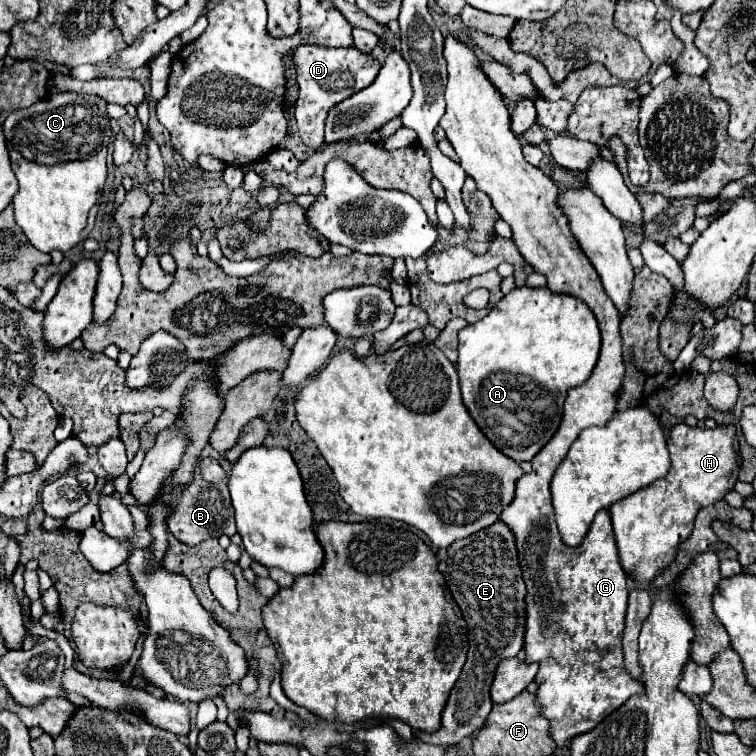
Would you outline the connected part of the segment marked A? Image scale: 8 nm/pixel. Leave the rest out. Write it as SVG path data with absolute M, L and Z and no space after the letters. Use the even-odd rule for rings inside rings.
M517 287L511 293L507 293L495 307L493 311L483 317L481 321L477 321L475 325L467 325L465 329L459 331L459 359L457 359L457 375L459 375L459 387L461 387L461 397L463 397L463 405L467 407L469 415L473 417L473 421L479 425L479 429L485 433L485 437L507 457L511 457L513 461L521 463L521 461L531 461L555 435L559 423L561 423L561 413L563 413L563 401L567 397L567 391L571 387L577 387L581 383L587 381L587 377L591 375L595 363L597 363L597 355L599 355L599 347L601 347L601 335L599 335L599 327L597 327L597 319L593 315L593 311L577 297L565 295L565 293L551 293L547 287L539 287L539 289L531 289L531 287Z

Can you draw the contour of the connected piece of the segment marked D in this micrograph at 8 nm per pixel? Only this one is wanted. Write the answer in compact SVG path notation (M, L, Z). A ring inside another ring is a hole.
M297 45L289 55L293 55L299 83L299 99L295 103L295 119L305 145L319 149L323 145L323 127L327 111L351 97L353 93L369 87L377 77L381 65L369 53L361 53L353 47L349 49L329 49L321 45Z

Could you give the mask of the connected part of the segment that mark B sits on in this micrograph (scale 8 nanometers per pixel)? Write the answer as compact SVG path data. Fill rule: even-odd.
M195 471L195 481L183 491L183 495L177 499L173 515L167 519L169 531L179 539L181 543L193 547L209 537L221 537L221 535L235 535L235 519L233 519L233 505L227 491L227 479L221 481L205 481L199 471Z

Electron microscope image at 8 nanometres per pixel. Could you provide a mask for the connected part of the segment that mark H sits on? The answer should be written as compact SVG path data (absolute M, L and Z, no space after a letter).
M677 423L669 431L667 449L671 455L669 475L653 483L653 487L643 487L617 501L609 509L621 565L625 571L633 571L631 579L641 587L647 587L659 569L671 563L677 545L691 535L697 511L721 501L727 491L735 487L741 467L739 441L733 423L717 425L715 429Z

